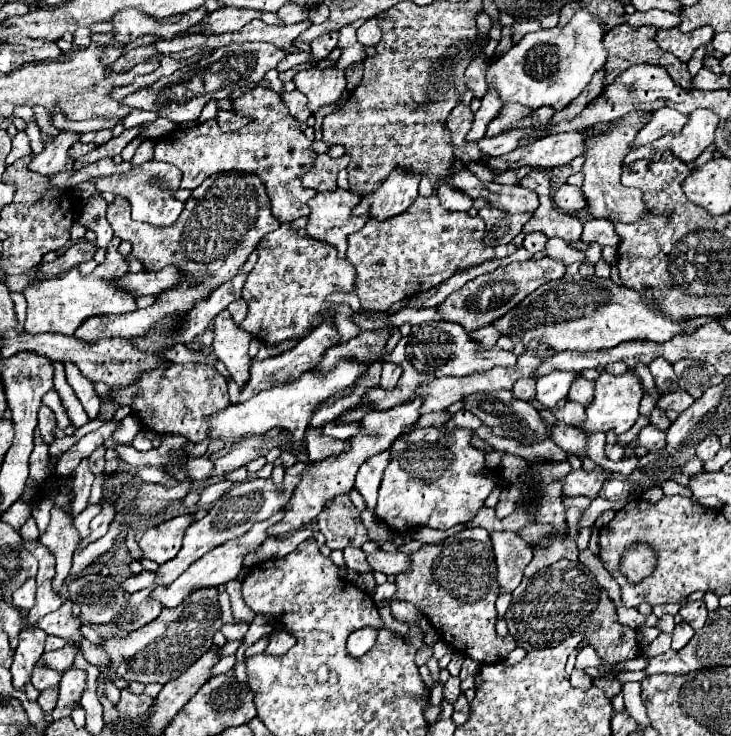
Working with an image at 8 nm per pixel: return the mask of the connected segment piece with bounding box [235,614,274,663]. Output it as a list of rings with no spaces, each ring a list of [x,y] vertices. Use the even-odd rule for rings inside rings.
[[[257,614],[254,620],[249,624],[249,629],[243,639],[243,644],[237,649],[235,653],[236,663],[244,660],[244,652],[250,645],[273,631],[274,626],[269,621],[264,619],[268,618],[262,614]]]

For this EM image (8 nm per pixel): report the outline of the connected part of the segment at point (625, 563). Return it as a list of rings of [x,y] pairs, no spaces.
[[[634,543],[620,561],[620,573],[630,581],[630,583],[640,583],[646,577],[654,573],[656,567],[656,551],[650,545],[644,543]]]

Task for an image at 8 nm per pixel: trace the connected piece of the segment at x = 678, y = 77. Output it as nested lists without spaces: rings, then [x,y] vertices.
[[[620,25],[620,27],[614,27],[612,31],[608,31],[604,35],[604,47],[608,49],[608,59],[606,59],[606,65],[604,65],[604,71],[606,71],[606,79],[604,79],[604,85],[610,85],[614,83],[614,79],[626,71],[628,67],[636,65],[636,63],[648,63],[648,65],[658,65],[658,67],[664,67],[668,71],[668,75],[672,77],[672,81],[682,87],[682,89],[694,89],[692,85],[692,75],[688,73],[686,65],[682,61],[676,61],[676,57],[672,57],[672,53],[666,53],[658,47],[656,43],[656,33],[658,29],[656,27],[640,27],[640,29],[632,29],[630,25]]]

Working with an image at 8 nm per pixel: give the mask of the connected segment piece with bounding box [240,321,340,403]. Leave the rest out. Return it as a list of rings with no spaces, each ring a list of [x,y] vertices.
[[[324,321],[320,327],[316,327],[308,337],[304,337],[292,351],[286,351],[282,355],[276,355],[276,357],[270,357],[270,359],[264,359],[264,361],[252,361],[250,365],[250,381],[248,385],[240,391],[240,401],[248,401],[250,397],[254,397],[256,393],[260,393],[260,389],[268,389],[268,385],[280,385],[284,381],[294,381],[296,377],[300,377],[300,373],[308,371],[308,369],[314,369],[324,353],[330,349],[330,347],[336,347],[340,345],[340,333],[336,331],[336,325],[332,325],[332,321]]]

